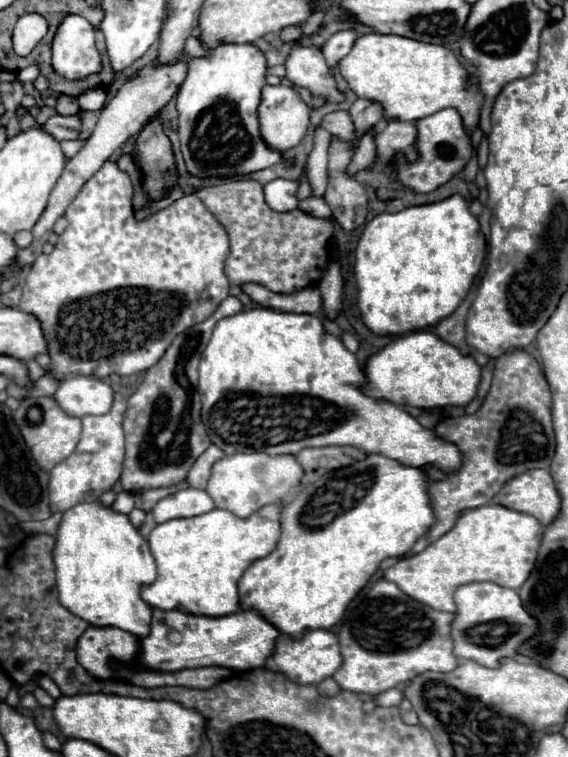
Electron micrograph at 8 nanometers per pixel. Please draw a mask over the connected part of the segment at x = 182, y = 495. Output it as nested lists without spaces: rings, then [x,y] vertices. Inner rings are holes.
[[[185,488],[185,490],[177,490],[175,494],[159,500],[157,506],[153,508],[153,518],[159,524],[165,520],[173,520],[173,518],[199,516],[199,514],[211,512],[213,508],[215,504],[205,490]]]

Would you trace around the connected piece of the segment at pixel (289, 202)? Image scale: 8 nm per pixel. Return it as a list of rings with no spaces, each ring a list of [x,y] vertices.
[[[277,178],[277,180],[271,180],[269,184],[265,184],[263,190],[265,190],[265,202],[277,212],[295,210],[299,204],[299,200],[295,196],[297,182],[293,182],[293,180]]]

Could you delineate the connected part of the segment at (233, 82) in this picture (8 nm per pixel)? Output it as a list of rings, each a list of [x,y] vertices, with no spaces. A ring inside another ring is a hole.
[[[223,44],[211,50],[211,54],[205,58],[187,60],[187,66],[189,74],[177,94],[179,140],[187,172],[197,178],[211,178],[211,176],[235,178],[277,164],[281,160],[281,154],[279,150],[269,148],[265,144],[257,120],[261,88],[265,86],[267,76],[267,62],[263,52],[255,44]]]

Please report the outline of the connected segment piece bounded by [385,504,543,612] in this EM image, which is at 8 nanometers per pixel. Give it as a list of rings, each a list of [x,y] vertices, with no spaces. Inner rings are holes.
[[[485,504],[463,512],[457,524],[437,542],[429,544],[421,554],[402,558],[401,562],[387,568],[385,578],[429,608],[455,612],[453,592],[463,584],[487,580],[503,588],[521,588],[533,570],[541,536],[543,528],[537,518],[513,512],[499,504]]]

